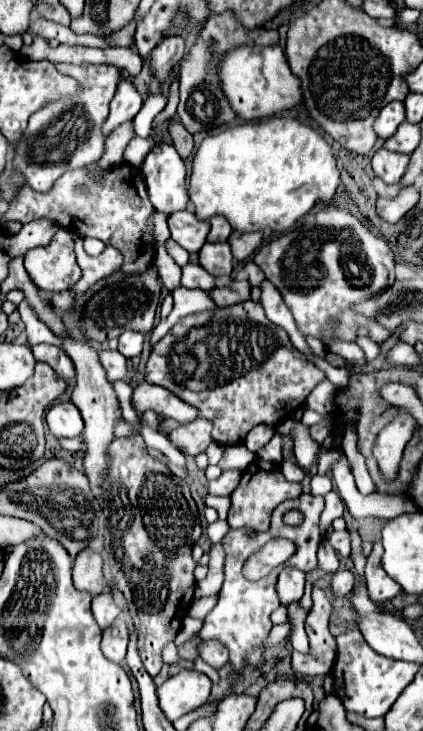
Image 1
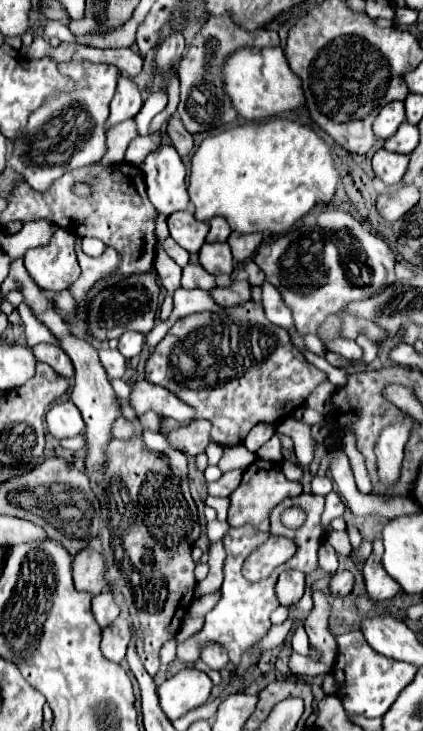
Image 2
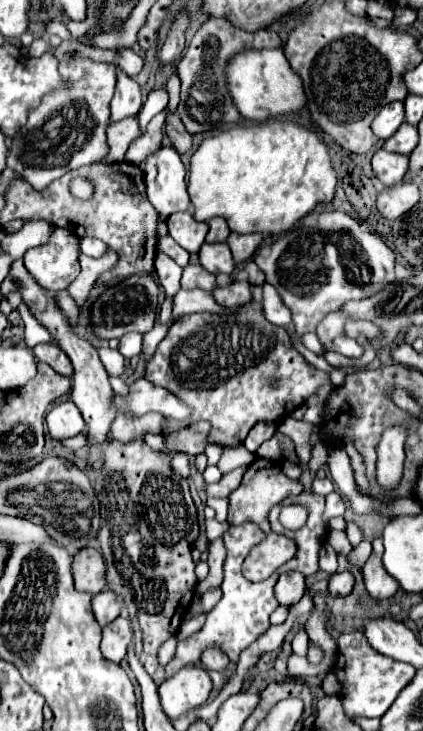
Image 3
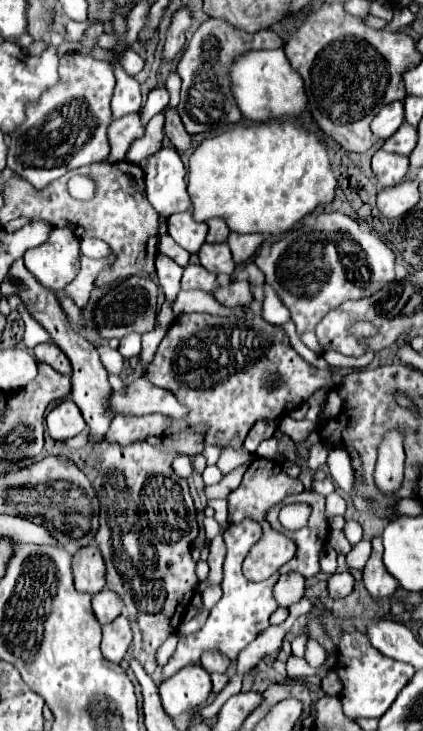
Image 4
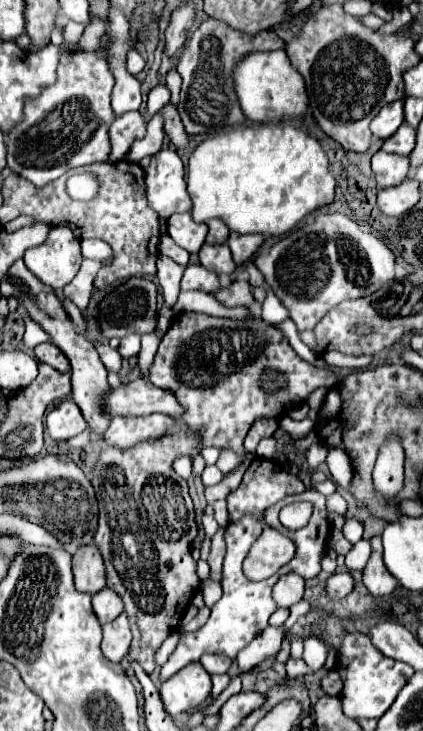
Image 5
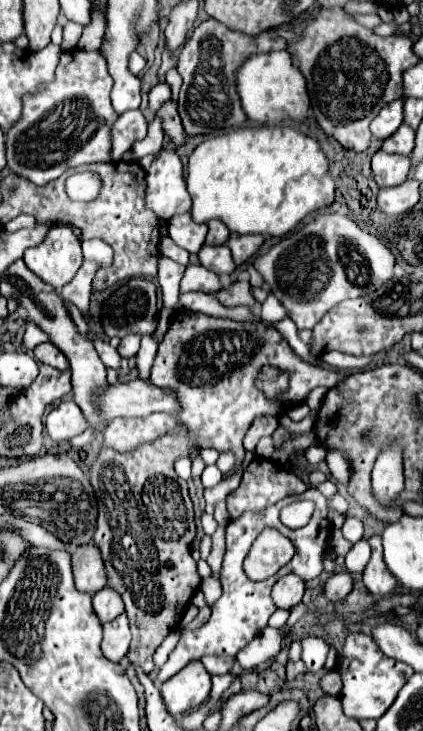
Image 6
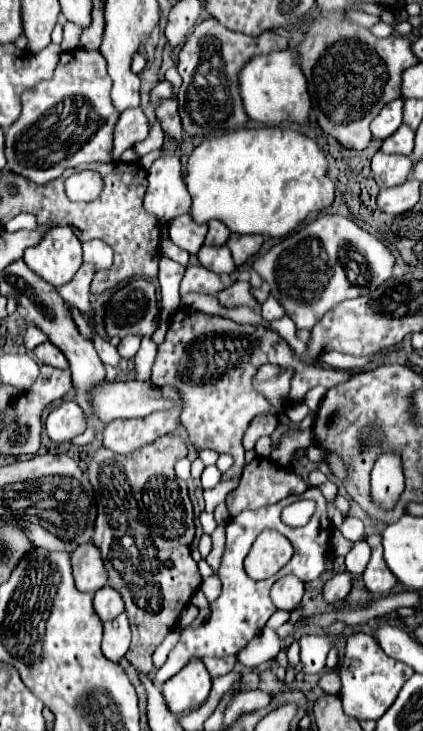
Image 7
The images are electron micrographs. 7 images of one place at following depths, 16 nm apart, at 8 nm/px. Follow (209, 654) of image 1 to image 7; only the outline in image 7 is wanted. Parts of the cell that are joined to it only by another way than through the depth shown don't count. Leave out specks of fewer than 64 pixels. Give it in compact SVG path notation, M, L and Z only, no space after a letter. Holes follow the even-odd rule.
M204 658L202 662L206 664L212 678L228 674L232 670L232 666L234 666L234 658L230 658L230 660L226 660L226 658Z

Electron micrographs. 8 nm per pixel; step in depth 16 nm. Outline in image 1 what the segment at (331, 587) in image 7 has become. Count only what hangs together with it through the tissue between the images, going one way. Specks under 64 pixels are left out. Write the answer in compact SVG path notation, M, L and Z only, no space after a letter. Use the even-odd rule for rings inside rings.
M350 570L336 572L332 576L332 594L334 596L348 596L354 588L354 574Z

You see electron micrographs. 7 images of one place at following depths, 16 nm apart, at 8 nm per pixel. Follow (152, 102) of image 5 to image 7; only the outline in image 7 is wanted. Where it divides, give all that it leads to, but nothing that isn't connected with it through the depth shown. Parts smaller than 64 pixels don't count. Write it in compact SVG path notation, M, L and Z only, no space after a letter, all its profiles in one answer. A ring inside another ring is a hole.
M164 80L164 82L156 84L156 86L154 86L154 90L152 90L152 96L154 96L154 98L172 98L172 96L174 96L172 84L170 84L168 80Z

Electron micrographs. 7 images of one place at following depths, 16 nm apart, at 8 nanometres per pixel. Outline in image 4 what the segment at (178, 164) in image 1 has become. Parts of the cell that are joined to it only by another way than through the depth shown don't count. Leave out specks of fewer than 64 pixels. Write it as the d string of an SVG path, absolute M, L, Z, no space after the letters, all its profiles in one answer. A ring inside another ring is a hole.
M162 148L152 154L144 174L146 198L162 218L190 210L192 204L186 192L186 170L174 148Z

